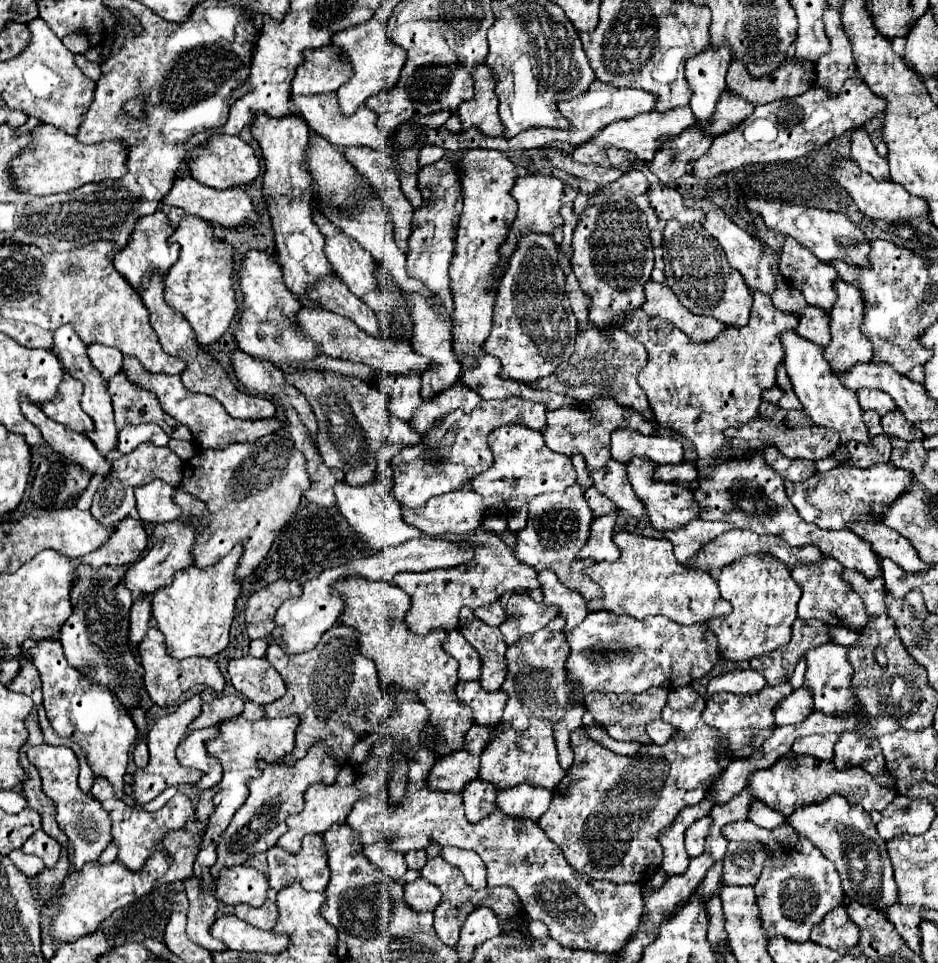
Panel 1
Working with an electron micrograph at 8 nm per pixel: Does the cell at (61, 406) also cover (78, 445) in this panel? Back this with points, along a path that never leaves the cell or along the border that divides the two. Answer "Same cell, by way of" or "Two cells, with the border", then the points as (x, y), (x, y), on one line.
Two cells, with the border (40, 406), (41, 410), (49, 418), (64, 424), (75, 432), (84, 433)

